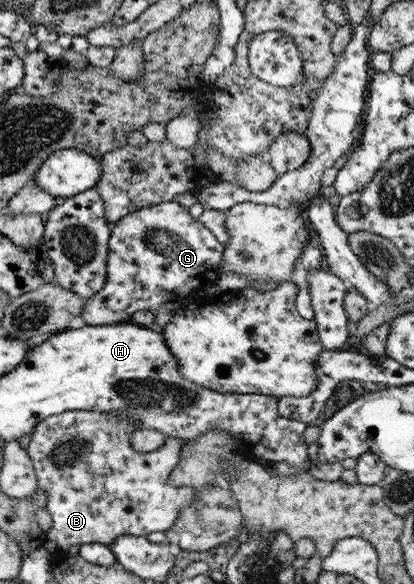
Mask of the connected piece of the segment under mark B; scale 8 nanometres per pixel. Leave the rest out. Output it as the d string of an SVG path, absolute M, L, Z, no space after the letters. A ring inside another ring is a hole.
M70 410L47 417L36 426L27 453L33 461L38 489L47 494L48 504L45 508L53 518L53 526L45 533L43 543L50 554L68 551L77 544L97 543L110 548L121 536L146 537L152 532L165 533L175 525L181 510L199 496L194 488L168 484L180 460L180 450L184 444L181 438L167 436L159 450L141 453L133 450L132 434L137 429L124 415L93 410Z

